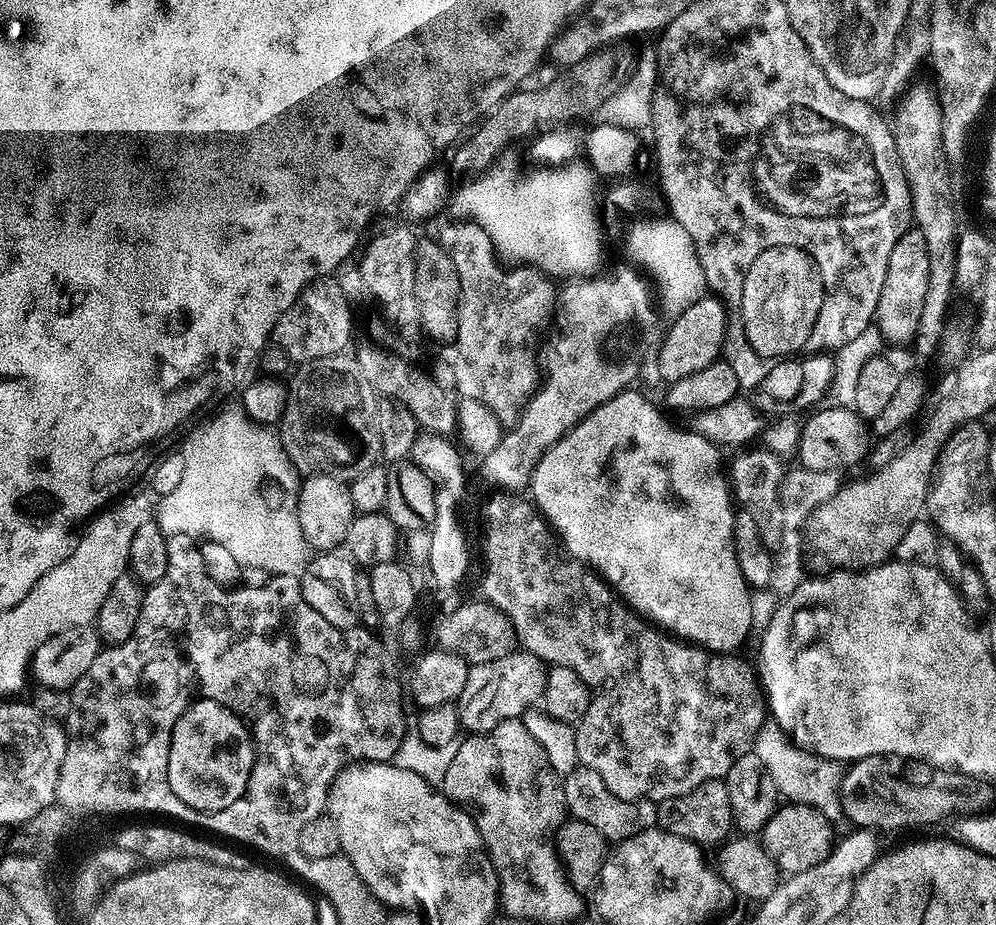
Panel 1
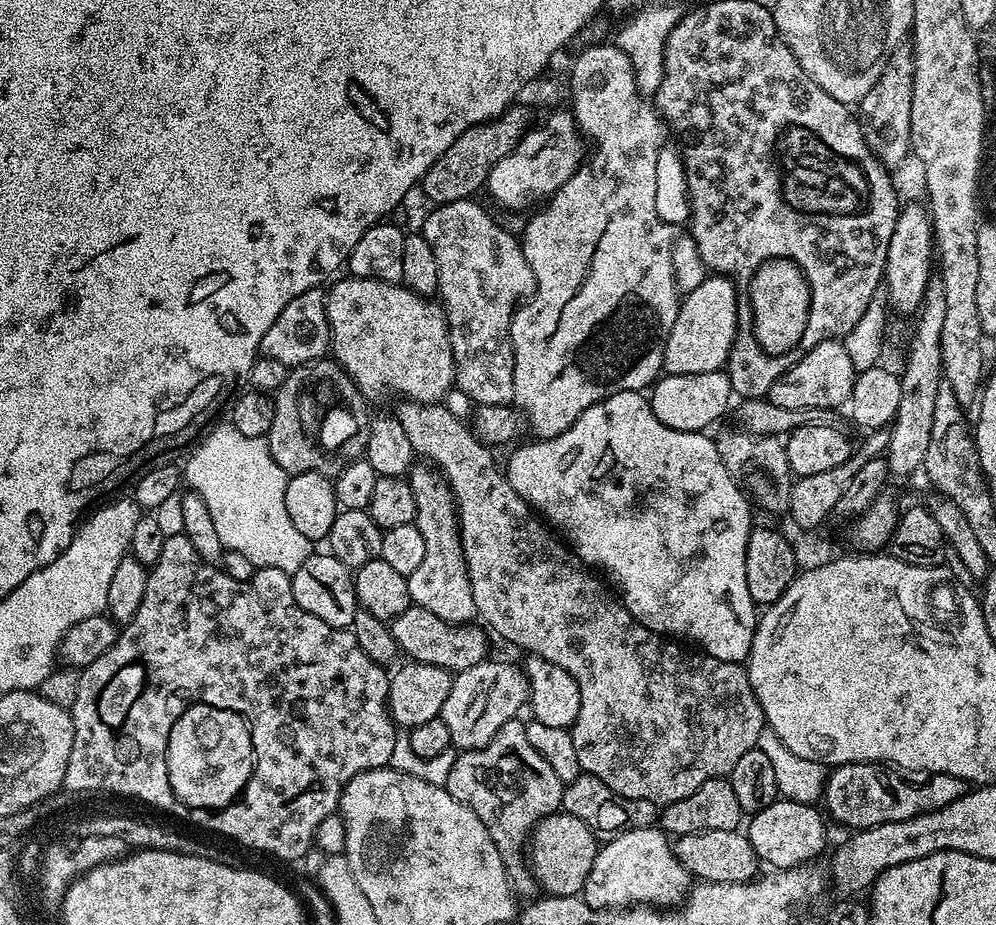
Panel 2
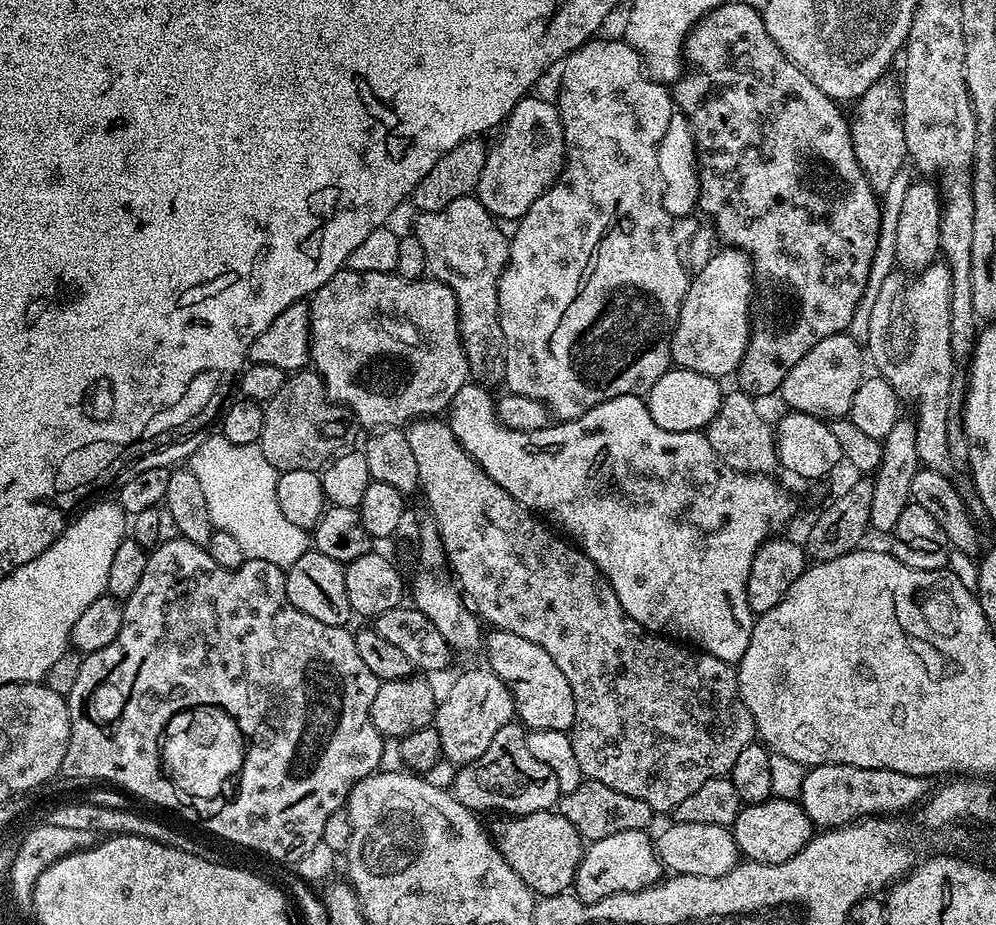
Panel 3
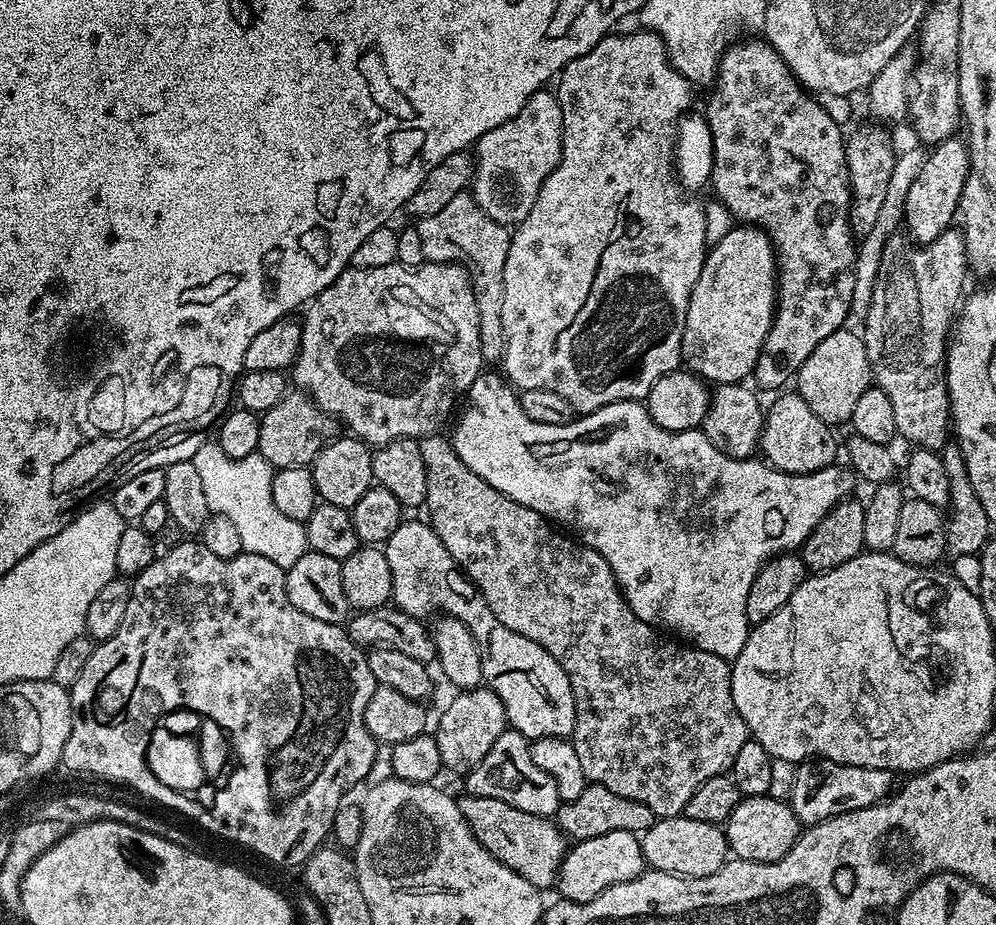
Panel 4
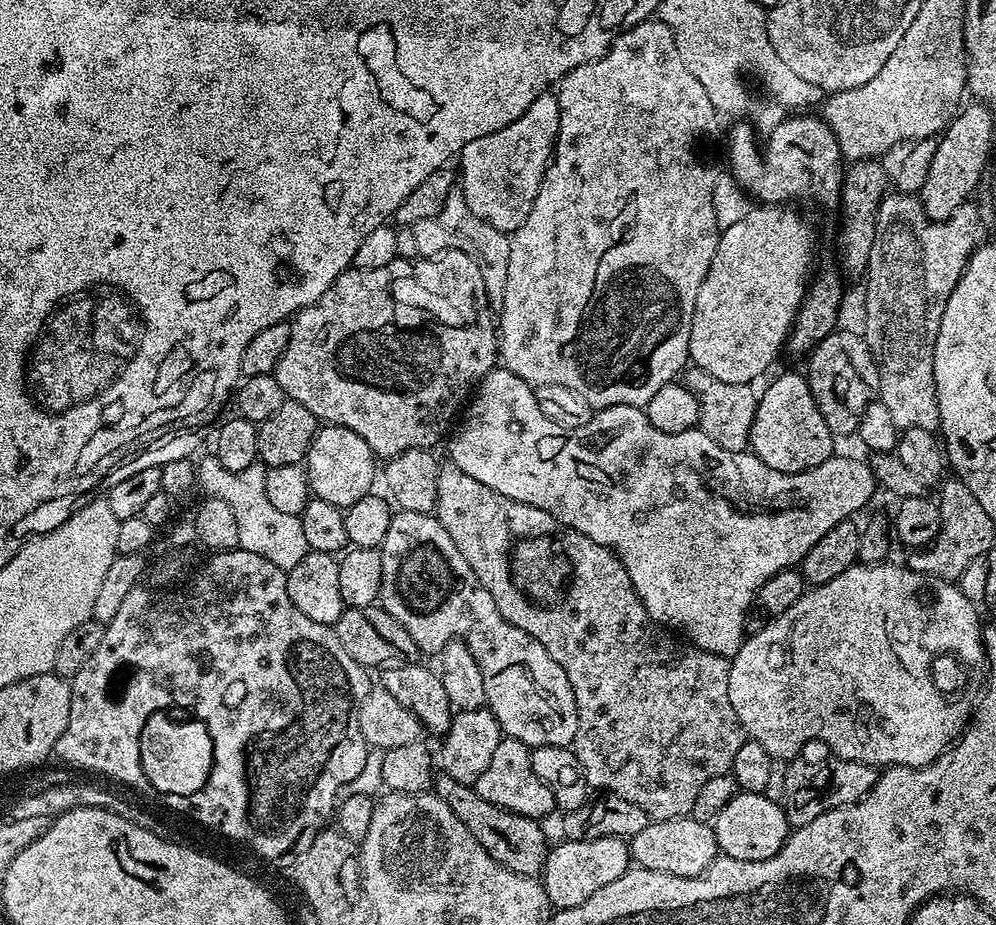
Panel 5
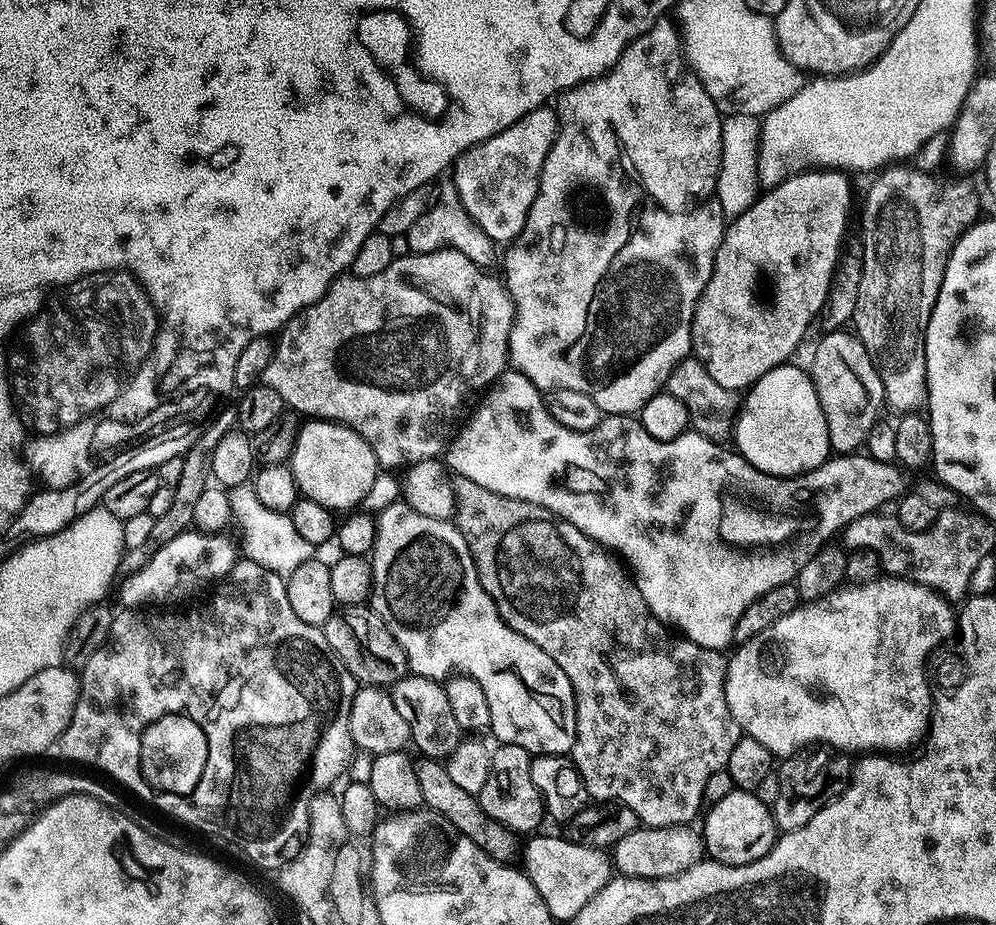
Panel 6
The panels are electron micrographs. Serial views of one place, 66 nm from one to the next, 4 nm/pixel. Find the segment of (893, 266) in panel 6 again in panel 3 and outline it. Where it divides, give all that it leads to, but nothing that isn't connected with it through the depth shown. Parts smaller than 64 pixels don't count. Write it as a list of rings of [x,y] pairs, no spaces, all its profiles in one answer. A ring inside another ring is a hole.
[[[933,262],[915,275],[892,271],[874,305],[866,337],[866,356],[871,367],[872,364],[876,367],[873,369],[894,388],[905,405],[916,407],[916,441],[920,463],[925,468],[943,469],[950,460],[948,399],[952,396],[954,363],[950,338],[951,288],[950,270],[944,262]]]

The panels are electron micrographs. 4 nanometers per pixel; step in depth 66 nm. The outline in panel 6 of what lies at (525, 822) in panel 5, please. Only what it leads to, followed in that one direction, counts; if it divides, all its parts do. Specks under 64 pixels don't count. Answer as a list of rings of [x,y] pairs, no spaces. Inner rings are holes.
[[[421,759],[416,767],[416,773],[419,785],[422,786],[424,804],[438,814],[442,814],[458,831],[466,834],[470,842],[474,842],[483,848],[486,854],[490,854],[495,860],[501,860],[506,865],[511,865],[515,861],[512,859],[521,855],[522,840],[515,829],[507,828],[497,820],[491,820],[482,810],[479,799],[473,793],[454,786],[447,767],[441,761]]]

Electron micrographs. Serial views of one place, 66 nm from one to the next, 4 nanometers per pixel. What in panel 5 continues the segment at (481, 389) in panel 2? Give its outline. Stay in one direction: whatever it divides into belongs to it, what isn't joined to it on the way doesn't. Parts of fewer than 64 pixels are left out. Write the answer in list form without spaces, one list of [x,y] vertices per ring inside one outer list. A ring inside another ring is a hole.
[[[452,191],[438,214],[432,218],[424,218],[413,224],[411,228],[417,246],[417,257],[439,256],[441,252],[447,252],[450,248],[466,253],[476,260],[476,265],[480,268],[489,301],[503,301],[506,290],[506,269],[510,266],[509,233],[499,232],[497,228],[490,226],[490,222],[482,222],[482,218],[478,218],[478,214],[474,214],[470,206],[466,206],[463,192]]]

